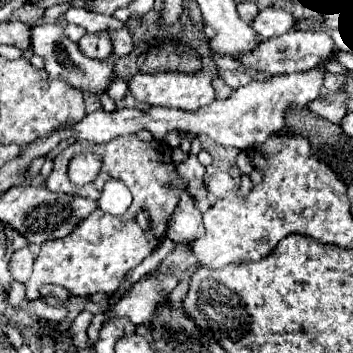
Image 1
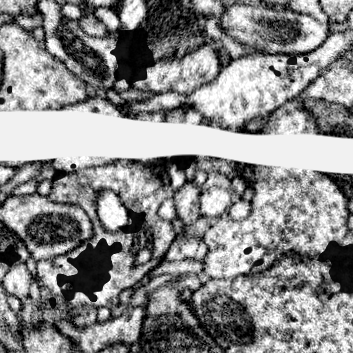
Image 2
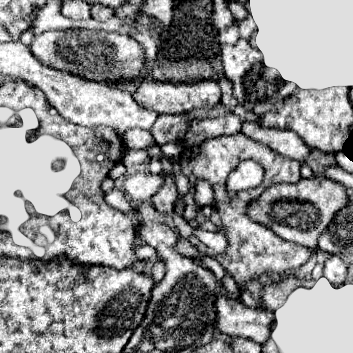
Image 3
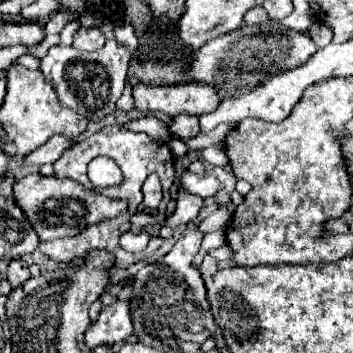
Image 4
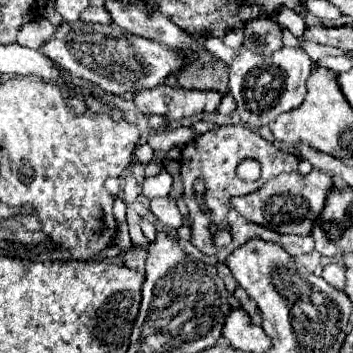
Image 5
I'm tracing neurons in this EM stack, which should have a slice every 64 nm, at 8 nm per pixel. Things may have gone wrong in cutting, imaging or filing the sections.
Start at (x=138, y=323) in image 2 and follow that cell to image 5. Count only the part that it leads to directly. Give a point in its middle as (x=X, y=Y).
(x=244, y=336)

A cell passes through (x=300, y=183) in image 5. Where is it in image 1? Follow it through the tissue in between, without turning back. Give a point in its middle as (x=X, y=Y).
(x=37, y=215)

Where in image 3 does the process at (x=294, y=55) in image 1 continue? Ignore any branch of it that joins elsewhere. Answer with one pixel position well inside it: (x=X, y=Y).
(x=95, y=56)

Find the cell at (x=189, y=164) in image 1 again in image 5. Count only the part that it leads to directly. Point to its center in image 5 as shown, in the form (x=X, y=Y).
(x=166, y=210)

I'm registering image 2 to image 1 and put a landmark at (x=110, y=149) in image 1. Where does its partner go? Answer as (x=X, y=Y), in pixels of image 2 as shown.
(x=108, y=171)

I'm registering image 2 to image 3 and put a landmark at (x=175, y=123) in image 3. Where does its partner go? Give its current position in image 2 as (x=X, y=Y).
(x=178, y=108)

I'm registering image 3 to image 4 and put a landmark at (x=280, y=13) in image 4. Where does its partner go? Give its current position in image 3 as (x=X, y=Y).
(x=72, y=13)

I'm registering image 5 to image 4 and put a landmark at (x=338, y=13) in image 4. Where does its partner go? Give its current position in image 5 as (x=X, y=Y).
(x=14, y=13)

